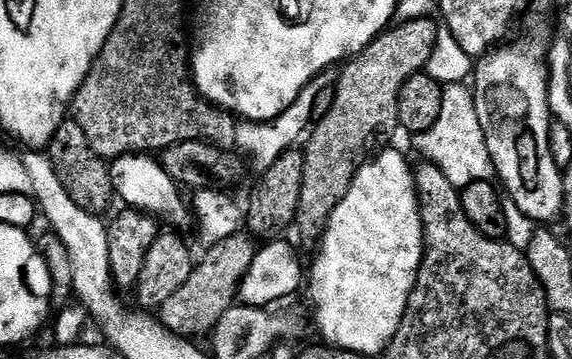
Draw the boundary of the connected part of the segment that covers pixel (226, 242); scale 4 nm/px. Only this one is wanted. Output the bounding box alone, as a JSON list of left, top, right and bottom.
[157,232,258,340]

